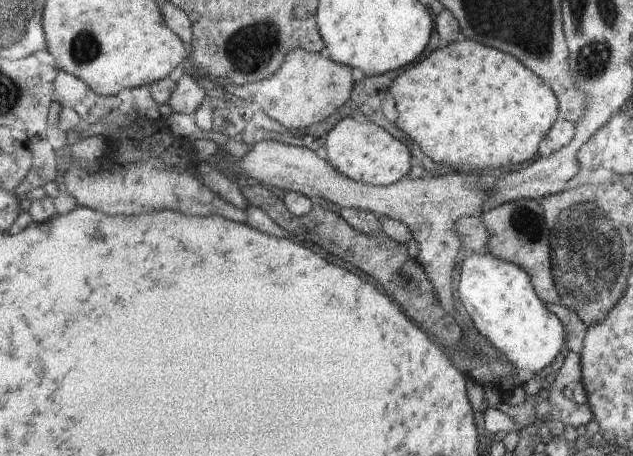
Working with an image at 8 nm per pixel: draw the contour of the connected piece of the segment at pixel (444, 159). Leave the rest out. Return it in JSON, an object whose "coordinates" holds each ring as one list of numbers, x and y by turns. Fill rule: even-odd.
{"coordinates":[[456,41,448,43,447,46,442,49,435,49,430,55,427,55,421,61,417,61,415,65,411,65,409,69,405,69,402,73,397,75,388,89,389,93,393,96,394,106,397,112,397,118,394,124,399,131,403,131,411,141,414,141,421,151,435,165,442,165,444,170,448,171,455,165,459,167,467,167,467,169,495,169,499,167,505,167,507,165,519,165,519,163,525,163,531,161,533,157,537,156,537,147,541,143,541,139,544,139,548,129,553,125,555,119,557,119,558,107,557,99,553,97,553,93,549,91,549,87,545,85,545,81,541,81,539,77,535,77,531,71,527,71,517,59,513,59,511,55,507,53,501,53,497,49,487,47,486,45,479,45,475,41]]}

